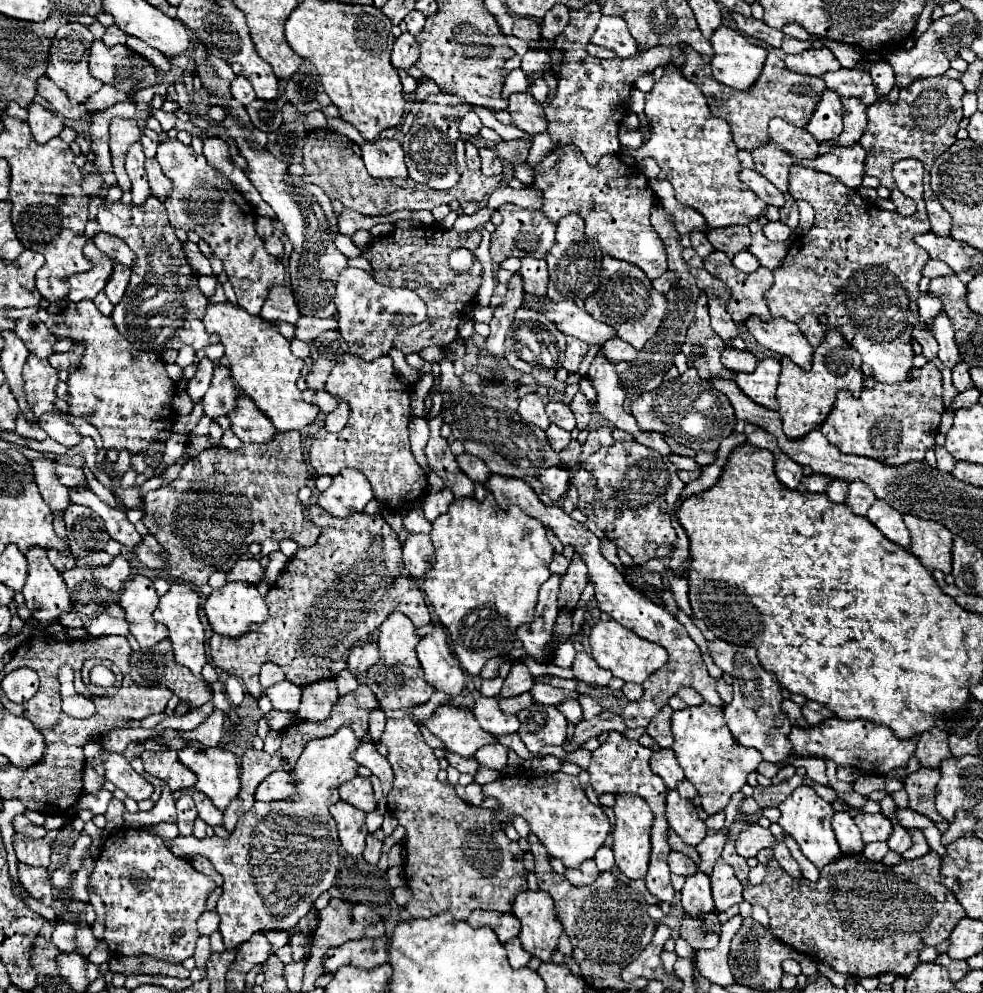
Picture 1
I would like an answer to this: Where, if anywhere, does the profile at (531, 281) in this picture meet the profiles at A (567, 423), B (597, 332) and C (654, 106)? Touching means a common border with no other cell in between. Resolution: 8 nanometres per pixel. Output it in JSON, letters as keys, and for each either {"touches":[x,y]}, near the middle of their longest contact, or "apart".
{"A":"apart","B":{"touches":[534,294]},"C":"apart"}

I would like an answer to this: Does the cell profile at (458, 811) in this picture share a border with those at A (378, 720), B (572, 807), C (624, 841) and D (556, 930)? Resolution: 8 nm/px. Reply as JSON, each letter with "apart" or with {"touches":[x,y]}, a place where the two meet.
{"A":{"touches":[383,730]},"B":{"touches":[493,821]},"C":"apart","D":{"touches":[515,897]}}

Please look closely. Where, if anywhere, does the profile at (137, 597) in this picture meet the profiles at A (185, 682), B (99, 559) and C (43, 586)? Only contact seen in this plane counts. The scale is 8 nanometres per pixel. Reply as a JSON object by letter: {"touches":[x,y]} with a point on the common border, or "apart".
{"A":{"touches":[154,644]},"B":"apart","C":"apart"}

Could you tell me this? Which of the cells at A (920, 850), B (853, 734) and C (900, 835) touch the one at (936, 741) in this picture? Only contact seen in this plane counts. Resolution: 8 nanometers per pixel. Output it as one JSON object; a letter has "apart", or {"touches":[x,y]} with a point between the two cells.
{"A":"apart","B":{"touches":[915,745]},"C":"apart"}

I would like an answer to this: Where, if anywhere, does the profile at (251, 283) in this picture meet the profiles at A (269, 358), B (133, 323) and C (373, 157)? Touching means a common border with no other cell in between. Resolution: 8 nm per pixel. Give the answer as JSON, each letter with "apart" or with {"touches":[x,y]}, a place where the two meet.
{"A":{"touches":[246,310]},"B":{"touches":[167,216]},"C":"apart"}

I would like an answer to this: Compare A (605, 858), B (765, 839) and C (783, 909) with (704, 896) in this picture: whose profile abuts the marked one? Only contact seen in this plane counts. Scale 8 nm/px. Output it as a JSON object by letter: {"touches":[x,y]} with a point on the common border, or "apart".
{"A":"apart","B":"apart","C":"apart"}

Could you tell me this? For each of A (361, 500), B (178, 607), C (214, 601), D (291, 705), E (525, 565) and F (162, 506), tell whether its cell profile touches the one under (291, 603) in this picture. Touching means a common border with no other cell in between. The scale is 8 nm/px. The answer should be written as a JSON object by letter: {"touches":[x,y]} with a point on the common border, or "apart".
{"A":{"touches":[335,515]},"B":{"touches":[207,652]},"C":{"touches":[232,637]},"D":{"touches":[293,683]},"E":{"touches":[426,600]},"F":{"touches":[314,525]}}

